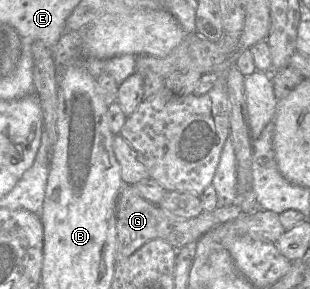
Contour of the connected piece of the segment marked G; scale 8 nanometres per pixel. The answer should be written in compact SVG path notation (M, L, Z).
M124 184L116 203L117 241L115 265L149 240L163 239L171 246L179 249L185 245L195 243L205 233L222 223L235 219L241 213L253 213L260 209L262 208L256 202L253 193L247 192L247 194L238 194L235 204L216 208L211 212L201 212L195 217L184 218L148 202L139 195L134 185Z

